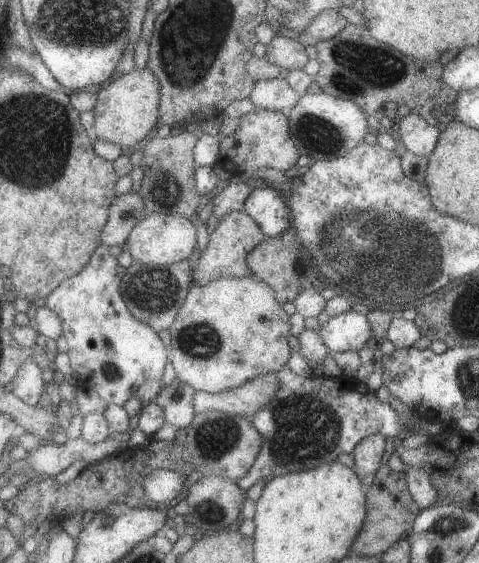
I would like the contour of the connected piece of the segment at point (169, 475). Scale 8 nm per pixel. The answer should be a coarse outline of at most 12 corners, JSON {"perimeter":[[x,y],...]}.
{"perimeter":[[163,468],[143,479],[143,495],[165,508],[184,485],[178,471]]}

